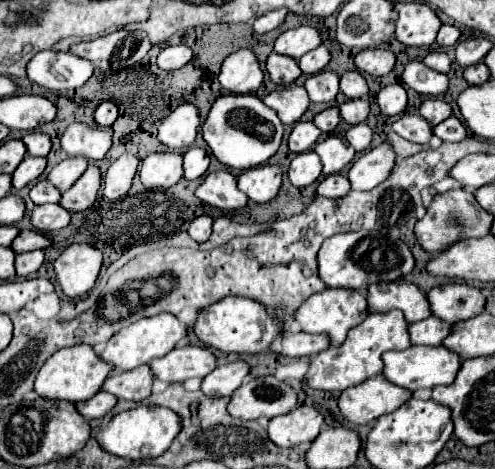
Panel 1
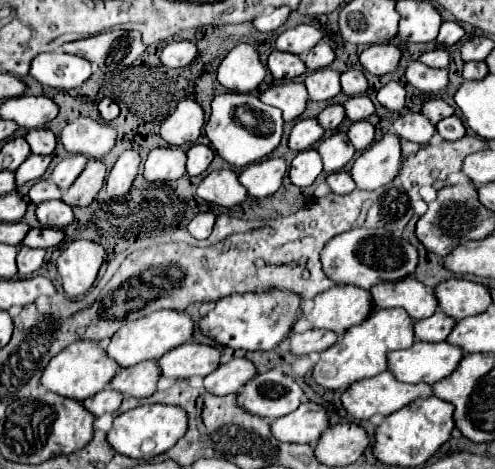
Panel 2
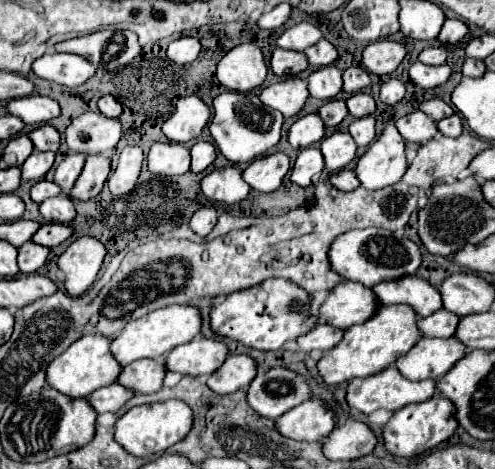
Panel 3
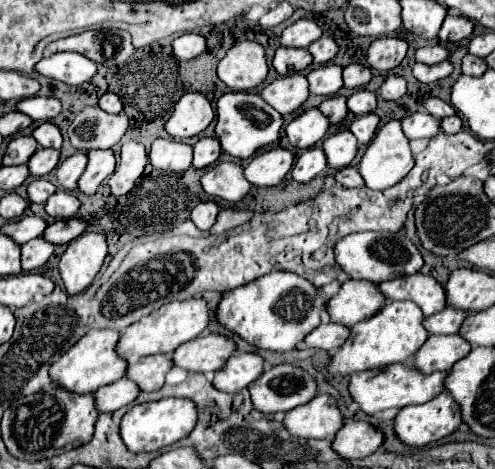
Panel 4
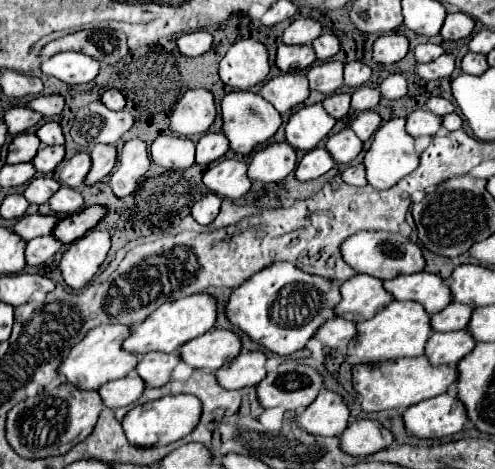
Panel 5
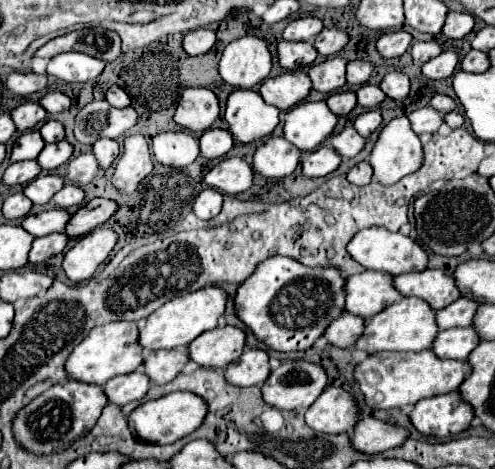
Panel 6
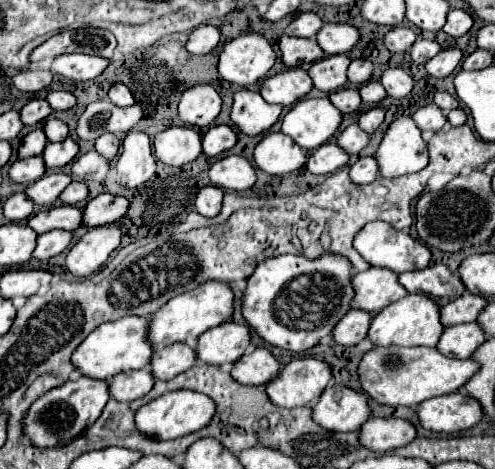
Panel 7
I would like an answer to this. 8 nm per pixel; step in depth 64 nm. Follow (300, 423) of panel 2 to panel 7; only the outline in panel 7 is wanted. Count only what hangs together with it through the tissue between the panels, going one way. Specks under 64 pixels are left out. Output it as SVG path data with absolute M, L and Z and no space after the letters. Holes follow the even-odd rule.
M338 384L326 388L312 406L312 420L328 432L356 432L368 416L366 396Z

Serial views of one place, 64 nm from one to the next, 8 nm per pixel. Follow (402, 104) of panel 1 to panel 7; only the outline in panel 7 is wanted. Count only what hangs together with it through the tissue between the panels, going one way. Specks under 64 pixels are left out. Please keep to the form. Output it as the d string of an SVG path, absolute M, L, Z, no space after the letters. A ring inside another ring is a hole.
M388 68L382 74L380 84L386 88L388 96L392 96L392 98L404 98L414 86L412 78L402 68Z

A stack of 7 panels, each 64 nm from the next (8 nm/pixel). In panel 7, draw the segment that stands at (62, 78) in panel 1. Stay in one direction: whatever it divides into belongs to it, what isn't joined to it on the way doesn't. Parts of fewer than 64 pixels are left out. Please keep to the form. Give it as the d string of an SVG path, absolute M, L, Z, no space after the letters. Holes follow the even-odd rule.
M64 54L64 56L58 56L52 62L50 72L60 74L60 76L64 76L68 80L74 80L74 82L86 82L86 80L92 80L92 78L100 76L106 66L108 66L108 60L104 60L100 56Z

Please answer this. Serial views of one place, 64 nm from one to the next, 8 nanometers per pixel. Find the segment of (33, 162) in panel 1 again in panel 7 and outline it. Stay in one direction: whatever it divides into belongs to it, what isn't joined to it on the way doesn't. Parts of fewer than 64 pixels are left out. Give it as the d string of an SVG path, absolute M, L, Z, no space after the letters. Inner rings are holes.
M68 138L64 142L56 142L56 144L46 144L44 152L42 152L42 158L44 158L44 164L46 168L62 168L66 166L68 162L74 160L74 156L78 154L78 144Z

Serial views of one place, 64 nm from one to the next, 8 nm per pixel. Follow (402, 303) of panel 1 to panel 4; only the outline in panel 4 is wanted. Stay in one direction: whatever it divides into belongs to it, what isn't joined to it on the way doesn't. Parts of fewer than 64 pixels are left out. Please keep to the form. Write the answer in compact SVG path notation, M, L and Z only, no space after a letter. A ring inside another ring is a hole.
M424 274L400 276L388 282L378 284L378 290L386 296L386 300L410 300L414 302L424 316L432 316L434 312L444 310L444 288L432 278Z

